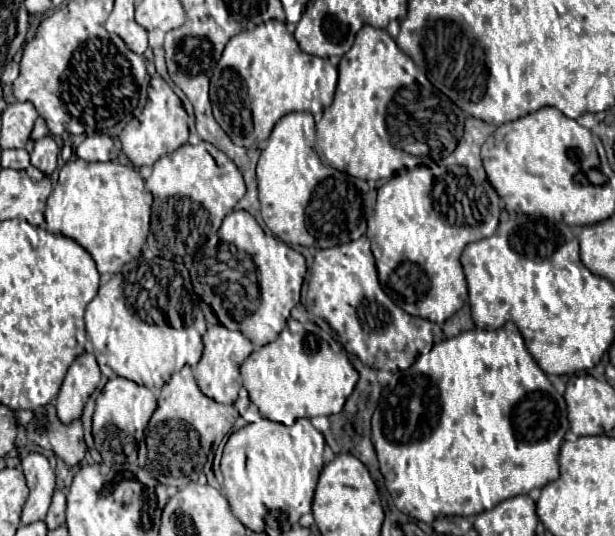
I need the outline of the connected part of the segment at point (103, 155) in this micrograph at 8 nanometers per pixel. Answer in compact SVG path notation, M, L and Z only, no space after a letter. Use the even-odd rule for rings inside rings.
M92 135L86 137L78 149L76 155L84 161L112 161L116 157L114 143L108 135Z

